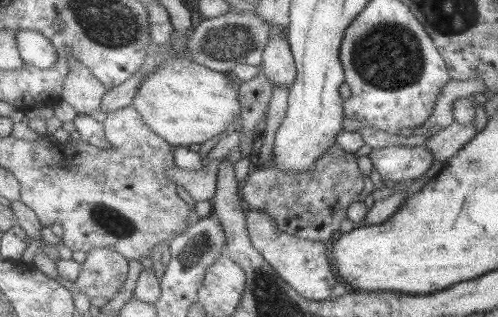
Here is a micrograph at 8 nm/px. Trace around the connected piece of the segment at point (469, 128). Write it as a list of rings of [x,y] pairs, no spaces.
[[[453,123],[436,135],[429,137],[424,143],[427,151],[435,157],[435,161],[445,161],[456,155],[476,135],[474,124],[462,126]]]

